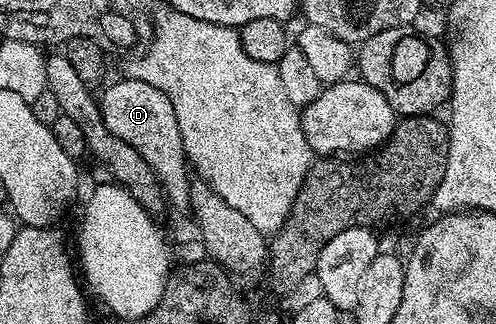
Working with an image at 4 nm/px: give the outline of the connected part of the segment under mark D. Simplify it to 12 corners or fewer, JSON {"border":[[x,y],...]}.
{"border":[[133,77],[100,93],[111,134],[139,151],[177,216],[186,263],[208,257],[192,219],[178,115]]}

